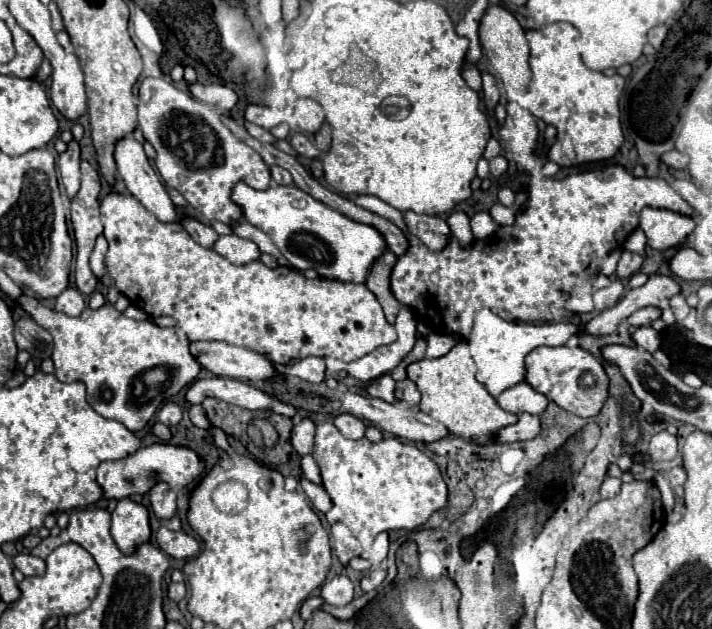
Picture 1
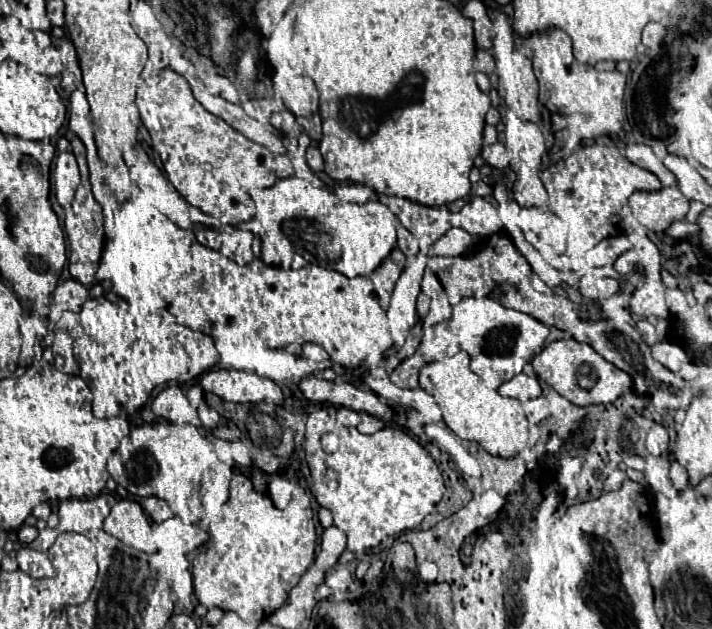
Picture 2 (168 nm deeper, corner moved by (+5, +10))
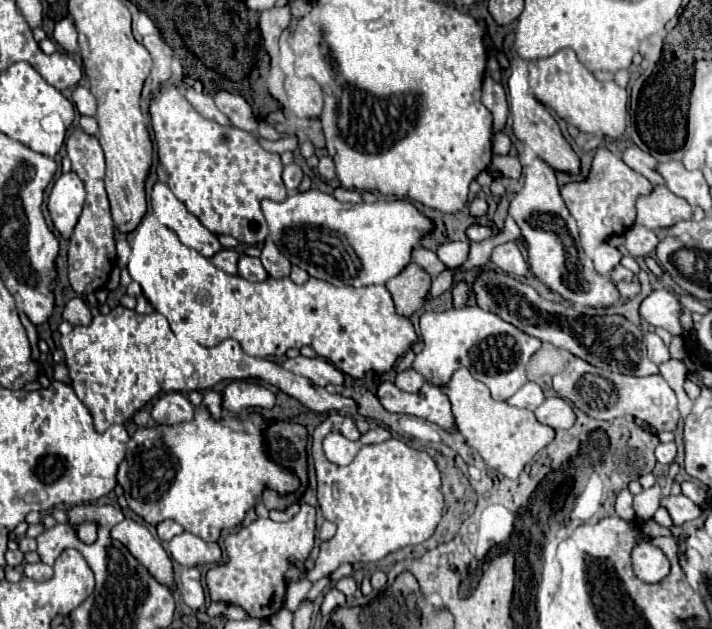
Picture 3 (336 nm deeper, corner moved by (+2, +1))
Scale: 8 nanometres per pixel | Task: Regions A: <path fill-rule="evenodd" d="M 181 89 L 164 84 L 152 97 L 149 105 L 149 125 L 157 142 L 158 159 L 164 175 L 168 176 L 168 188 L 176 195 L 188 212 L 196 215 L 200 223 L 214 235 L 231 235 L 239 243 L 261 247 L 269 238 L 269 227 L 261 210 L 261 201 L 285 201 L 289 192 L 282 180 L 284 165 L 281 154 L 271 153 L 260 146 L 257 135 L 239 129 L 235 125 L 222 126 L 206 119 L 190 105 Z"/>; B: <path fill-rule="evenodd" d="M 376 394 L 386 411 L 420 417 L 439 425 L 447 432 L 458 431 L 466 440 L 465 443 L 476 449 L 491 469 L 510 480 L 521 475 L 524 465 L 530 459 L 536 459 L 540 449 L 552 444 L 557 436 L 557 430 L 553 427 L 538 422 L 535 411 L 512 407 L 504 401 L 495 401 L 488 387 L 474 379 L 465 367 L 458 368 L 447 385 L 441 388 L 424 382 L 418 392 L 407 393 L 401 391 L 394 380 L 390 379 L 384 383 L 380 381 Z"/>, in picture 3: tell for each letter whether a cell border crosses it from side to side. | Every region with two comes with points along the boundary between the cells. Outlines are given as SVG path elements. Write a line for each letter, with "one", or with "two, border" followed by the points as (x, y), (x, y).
A: one
B: two, border (441, 387), (442, 392), (449, 401), (457, 430)

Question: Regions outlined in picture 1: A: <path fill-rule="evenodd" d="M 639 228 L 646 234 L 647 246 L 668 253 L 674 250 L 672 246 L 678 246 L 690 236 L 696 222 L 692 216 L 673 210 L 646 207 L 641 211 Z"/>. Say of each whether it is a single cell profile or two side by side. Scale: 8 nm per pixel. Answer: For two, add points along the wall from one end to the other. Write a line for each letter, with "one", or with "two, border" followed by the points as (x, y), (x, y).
A: one

